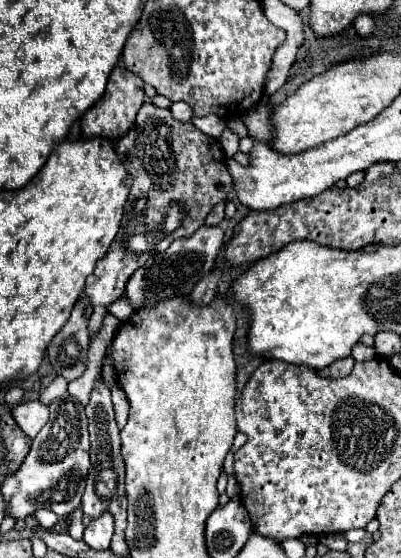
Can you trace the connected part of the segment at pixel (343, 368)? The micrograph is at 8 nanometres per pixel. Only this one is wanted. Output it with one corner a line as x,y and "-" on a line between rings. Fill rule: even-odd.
346,357
346,359
338,359
330,367
318,371
318,375
320,377
326,377
326,379
342,379
342,377
350,375
352,367
354,367
354,359
352,357

